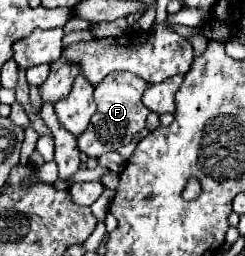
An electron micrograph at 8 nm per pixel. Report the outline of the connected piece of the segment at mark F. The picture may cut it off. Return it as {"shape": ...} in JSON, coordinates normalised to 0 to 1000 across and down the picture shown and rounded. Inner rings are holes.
{"shape":[[[453,281],[388,336],[388,406],[396,438],[363,477],[363,500],[314,539],[322,586],[355,609],[412,609],[453,586],[486,586],[527,563],[559,516],[592,500],[592,461],[608,453],[608,422],[576,398],[584,359],[600,352],[600,320],[551,289]]]}

